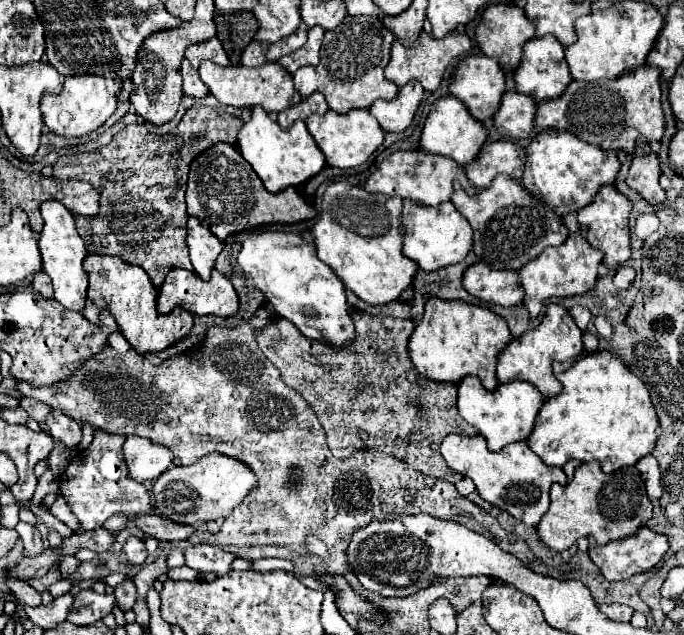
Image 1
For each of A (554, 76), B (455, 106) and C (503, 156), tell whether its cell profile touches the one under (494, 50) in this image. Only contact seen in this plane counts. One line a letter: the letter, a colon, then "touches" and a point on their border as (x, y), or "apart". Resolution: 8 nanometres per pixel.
A: touches (522, 52)
B: apart
C: apart

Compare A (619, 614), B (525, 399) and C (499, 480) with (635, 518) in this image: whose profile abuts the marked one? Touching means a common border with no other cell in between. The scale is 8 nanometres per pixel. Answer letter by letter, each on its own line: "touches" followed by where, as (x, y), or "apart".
A: apart
B: apart
C: touches (549, 499)

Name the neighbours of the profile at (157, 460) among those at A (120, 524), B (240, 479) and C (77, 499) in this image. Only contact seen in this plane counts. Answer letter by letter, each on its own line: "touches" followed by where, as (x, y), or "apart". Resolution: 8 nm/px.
A: apart
B: touches (163, 472)
C: touches (126, 464)

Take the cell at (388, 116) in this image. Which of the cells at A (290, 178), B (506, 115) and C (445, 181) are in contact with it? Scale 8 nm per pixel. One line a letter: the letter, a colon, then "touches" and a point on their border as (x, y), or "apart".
A: apart
B: apart
C: apart

